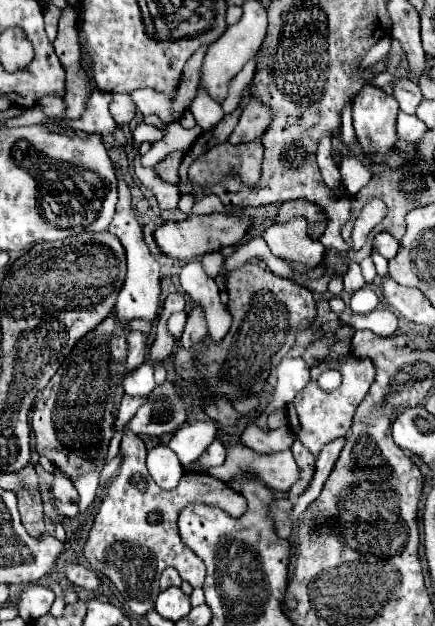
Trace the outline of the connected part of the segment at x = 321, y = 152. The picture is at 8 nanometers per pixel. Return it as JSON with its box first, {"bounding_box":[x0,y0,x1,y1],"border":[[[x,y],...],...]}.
{"bounding_box":[317,132,341,188],"border":[[[329,132],[319,138],[319,144],[317,144],[317,164],[319,164],[319,170],[323,174],[325,184],[329,188],[337,188],[339,182],[341,182],[341,176],[339,176],[337,164],[331,164],[331,158],[329,158],[331,138],[333,138],[333,134],[329,134]]]}

